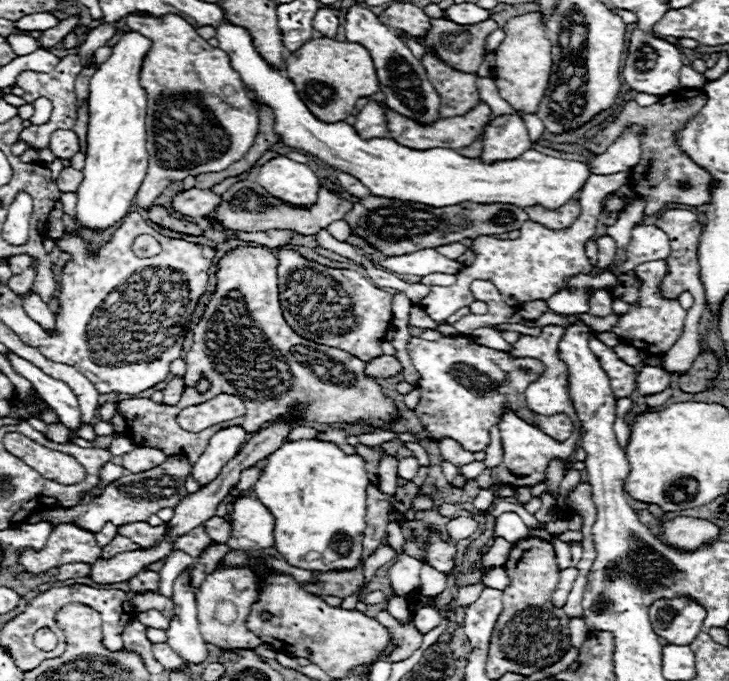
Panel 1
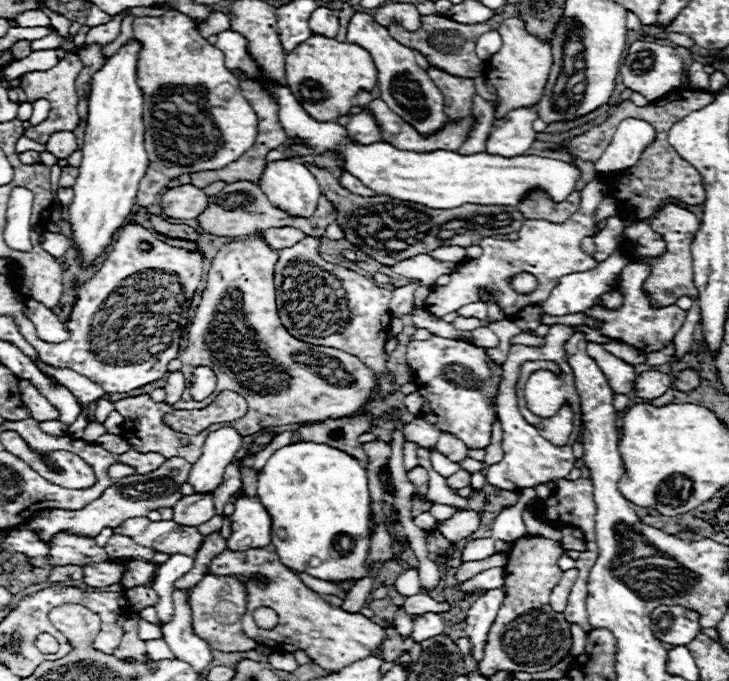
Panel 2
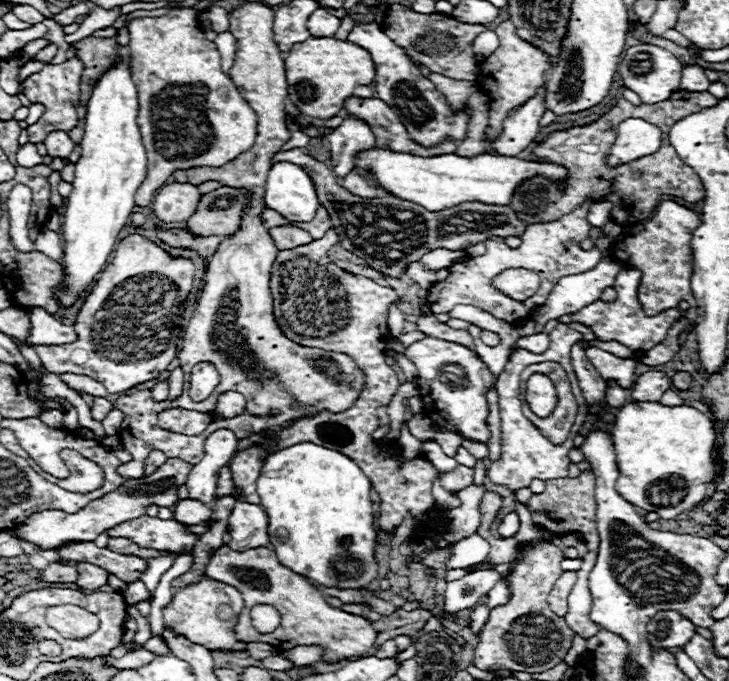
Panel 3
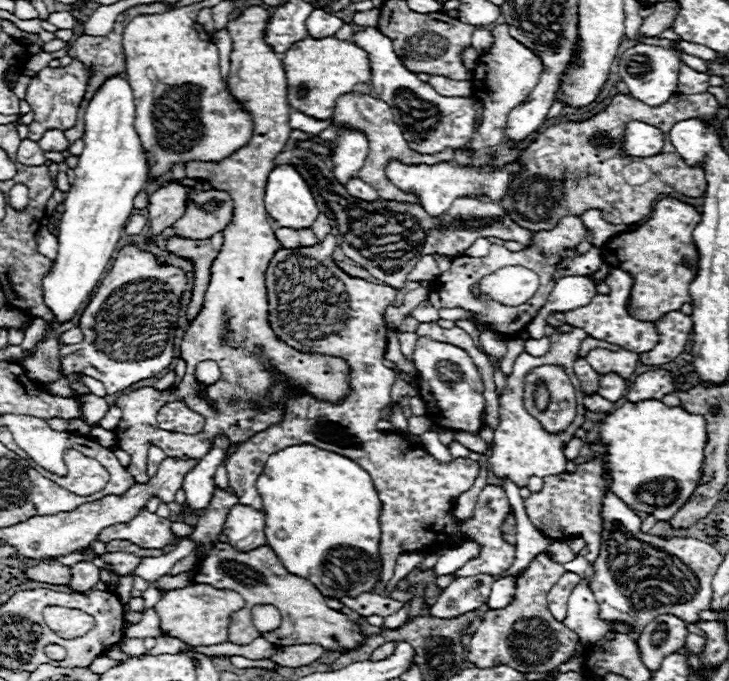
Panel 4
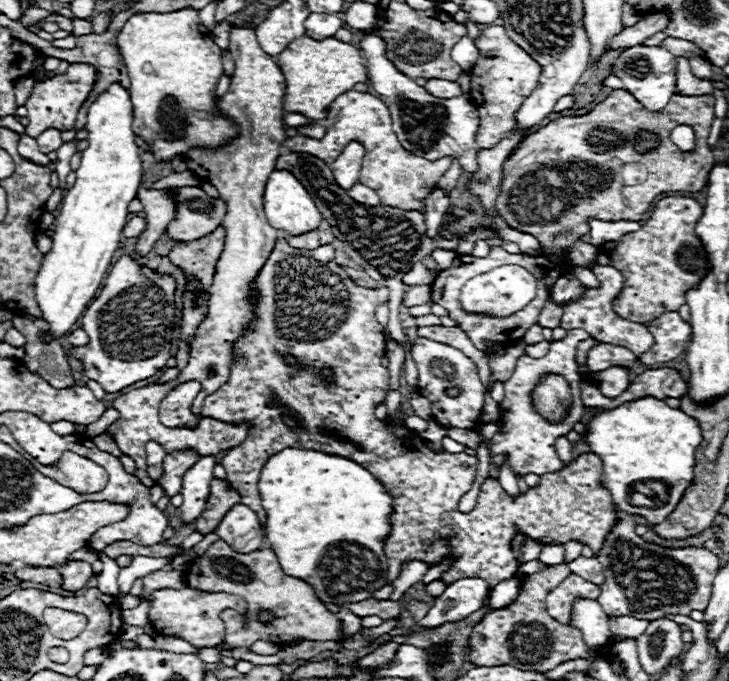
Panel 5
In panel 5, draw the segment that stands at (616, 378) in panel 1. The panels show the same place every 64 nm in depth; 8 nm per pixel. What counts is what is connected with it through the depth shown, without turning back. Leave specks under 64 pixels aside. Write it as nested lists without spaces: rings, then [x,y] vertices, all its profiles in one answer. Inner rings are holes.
[[[600,342],[589,350],[586,365],[592,372],[599,372],[610,366],[622,366],[630,370],[634,362],[636,362],[636,354],[632,354],[628,348]]]

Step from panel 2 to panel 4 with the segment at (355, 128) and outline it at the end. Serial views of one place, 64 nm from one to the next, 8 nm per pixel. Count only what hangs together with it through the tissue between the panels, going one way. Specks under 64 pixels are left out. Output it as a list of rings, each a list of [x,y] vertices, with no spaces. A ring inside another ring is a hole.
[[[326,128],[318,134],[318,138],[336,142],[330,166],[340,184],[346,184],[360,172],[360,168],[364,166],[364,158],[368,154],[368,140],[362,132]]]

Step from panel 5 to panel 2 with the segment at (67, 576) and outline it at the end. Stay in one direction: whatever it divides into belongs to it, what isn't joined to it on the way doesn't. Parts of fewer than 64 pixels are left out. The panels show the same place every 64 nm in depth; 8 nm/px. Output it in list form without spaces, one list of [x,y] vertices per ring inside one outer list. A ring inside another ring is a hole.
[[[86,564],[84,568],[84,582],[92,588],[102,588],[102,586],[110,586],[122,580],[122,568],[116,564]]]

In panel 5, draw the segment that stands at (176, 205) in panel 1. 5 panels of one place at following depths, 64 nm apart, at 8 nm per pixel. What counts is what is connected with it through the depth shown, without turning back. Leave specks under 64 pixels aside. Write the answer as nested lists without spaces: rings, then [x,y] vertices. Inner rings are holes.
[[[140,186],[136,190],[136,198],[144,206],[148,226],[138,236],[138,242],[134,244],[134,254],[138,258],[144,258],[152,250],[152,246],[160,238],[160,234],[164,232],[164,226],[172,220],[174,206],[172,206],[172,200],[162,190],[146,190]]]

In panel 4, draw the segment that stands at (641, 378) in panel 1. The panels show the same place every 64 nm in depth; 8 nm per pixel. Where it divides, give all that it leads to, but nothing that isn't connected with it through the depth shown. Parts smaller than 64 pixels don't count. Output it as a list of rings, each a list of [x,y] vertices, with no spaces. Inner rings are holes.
[[[650,370],[630,384],[626,392],[628,402],[640,402],[640,400],[662,400],[666,394],[678,392],[678,384],[672,378],[668,370]]]

